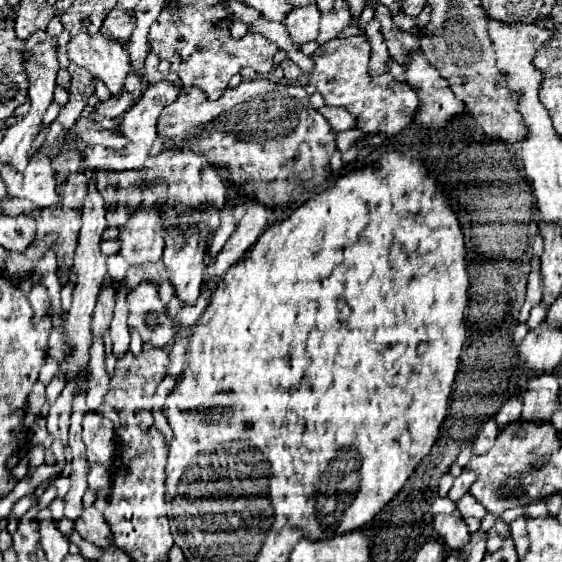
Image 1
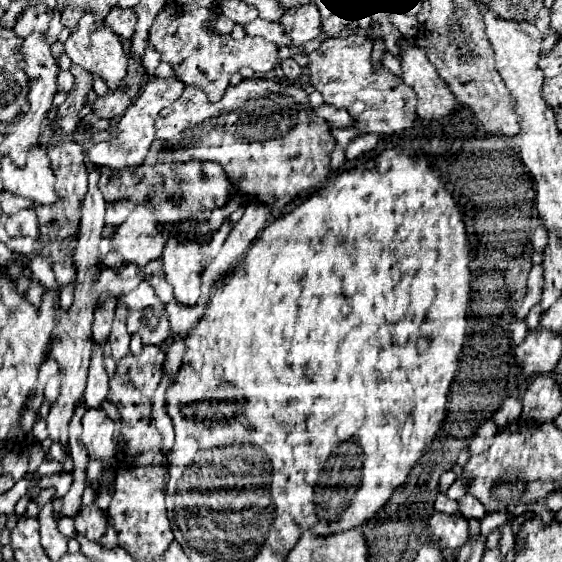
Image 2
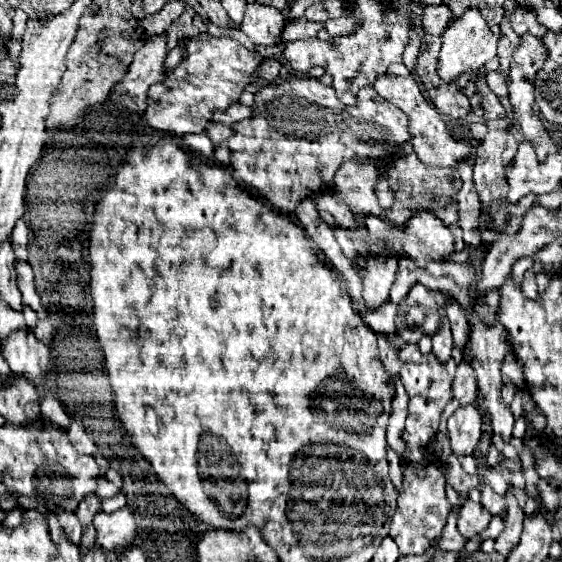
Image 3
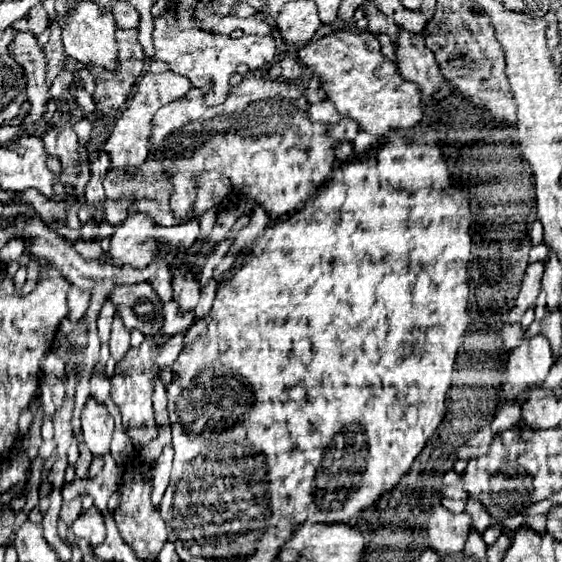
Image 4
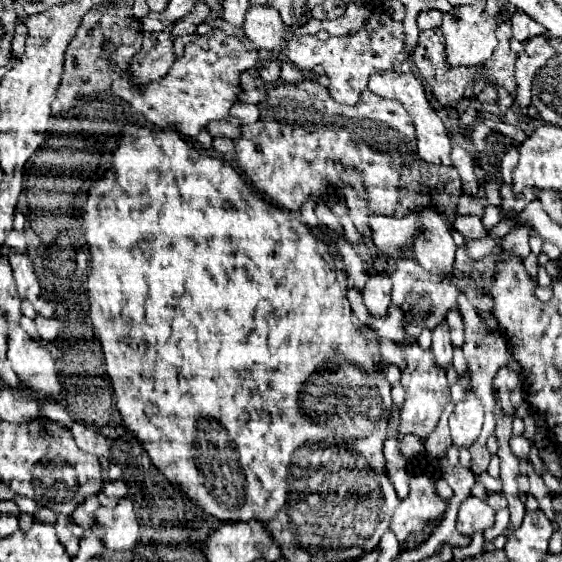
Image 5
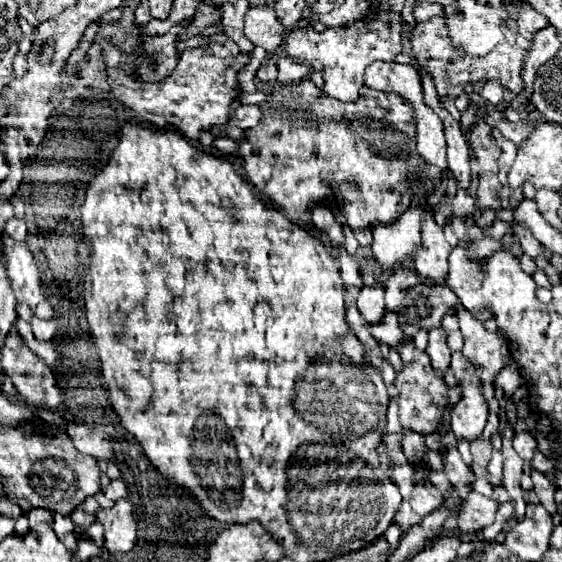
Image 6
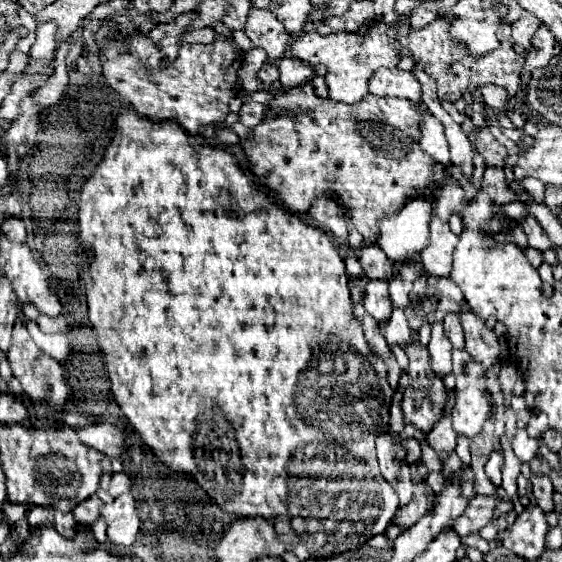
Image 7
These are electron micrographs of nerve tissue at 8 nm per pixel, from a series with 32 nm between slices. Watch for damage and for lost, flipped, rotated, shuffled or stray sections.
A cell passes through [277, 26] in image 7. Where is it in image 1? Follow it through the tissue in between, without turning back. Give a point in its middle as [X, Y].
[302, 23]

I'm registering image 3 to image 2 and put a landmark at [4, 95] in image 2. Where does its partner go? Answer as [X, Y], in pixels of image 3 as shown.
[557, 95]

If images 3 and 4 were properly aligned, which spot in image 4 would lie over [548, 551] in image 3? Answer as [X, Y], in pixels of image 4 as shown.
[18, 561]

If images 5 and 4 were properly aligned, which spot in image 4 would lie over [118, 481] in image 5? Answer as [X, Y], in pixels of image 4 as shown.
[446, 483]

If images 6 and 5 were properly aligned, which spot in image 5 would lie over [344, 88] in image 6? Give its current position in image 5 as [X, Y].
[347, 92]

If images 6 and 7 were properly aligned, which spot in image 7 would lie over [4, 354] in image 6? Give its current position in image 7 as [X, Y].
[10, 349]

